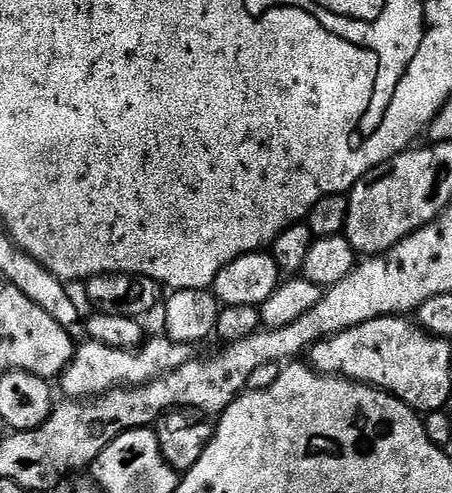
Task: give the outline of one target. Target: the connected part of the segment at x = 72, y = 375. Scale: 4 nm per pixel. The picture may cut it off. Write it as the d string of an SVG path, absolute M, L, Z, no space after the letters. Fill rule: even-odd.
M159 334L156 340L148 339L140 348L117 350L113 346L83 342L75 349L71 365L63 372L61 383L71 398L90 398L104 396L115 388L129 388L137 384L148 384L167 372L185 366L193 358L190 344L178 344L168 340L166 335Z

